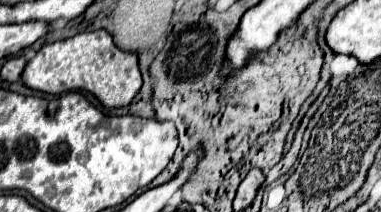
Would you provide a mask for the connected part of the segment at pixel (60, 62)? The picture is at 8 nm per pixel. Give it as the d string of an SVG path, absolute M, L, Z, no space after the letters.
M106 29L80 33L64 41L44 45L34 59L28 61L22 81L36 91L60 95L66 91L88 91L96 95L104 107L124 107L142 89L142 73L138 55L116 47L112 35Z

